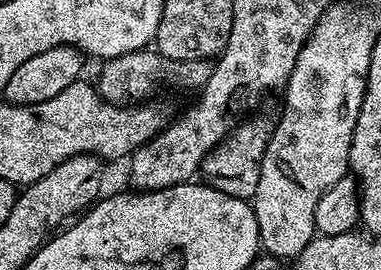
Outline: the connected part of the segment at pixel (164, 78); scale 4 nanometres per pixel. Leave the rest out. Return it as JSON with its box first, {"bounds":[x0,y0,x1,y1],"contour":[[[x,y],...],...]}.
{"bounds":[96,49,213,105],"contour":[[[154,49],[135,51],[123,54],[122,57],[107,59],[101,64],[101,71],[96,80],[96,88],[105,102],[124,105],[130,101],[142,101],[152,94],[156,85],[170,85],[180,89],[200,90],[206,81],[210,79],[213,71],[208,71],[204,65],[204,59],[194,61],[174,61],[166,58]]]}

